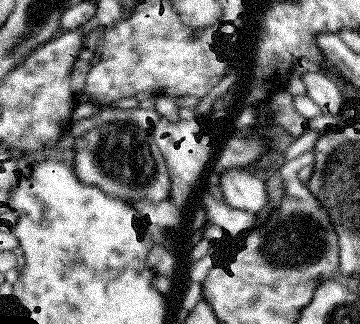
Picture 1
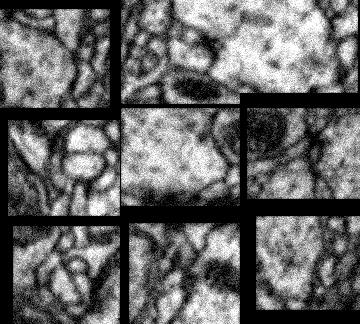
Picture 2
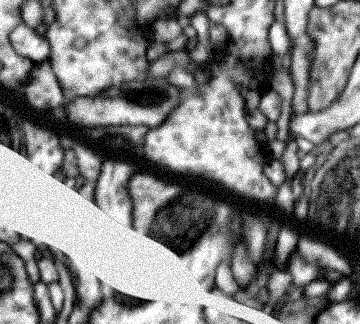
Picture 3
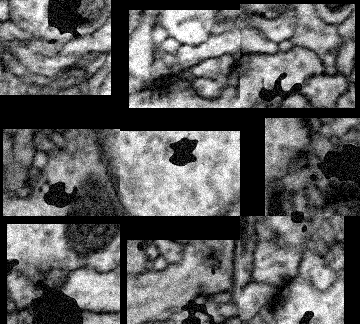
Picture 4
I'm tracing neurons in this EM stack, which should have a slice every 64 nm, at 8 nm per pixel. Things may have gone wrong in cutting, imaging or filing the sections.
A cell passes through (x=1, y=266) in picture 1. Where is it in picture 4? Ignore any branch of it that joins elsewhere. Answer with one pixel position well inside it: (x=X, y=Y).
(x=338, y=258)

